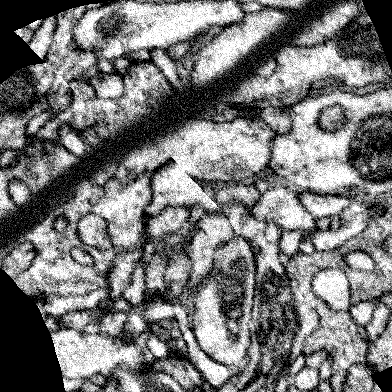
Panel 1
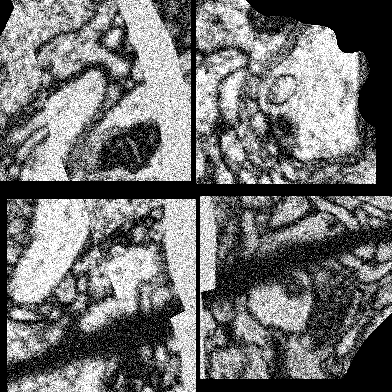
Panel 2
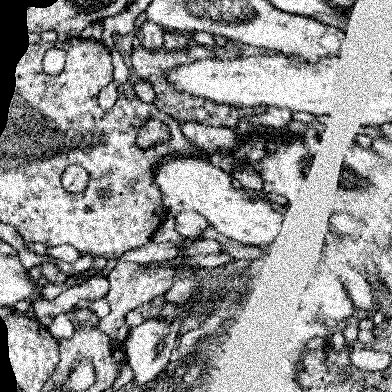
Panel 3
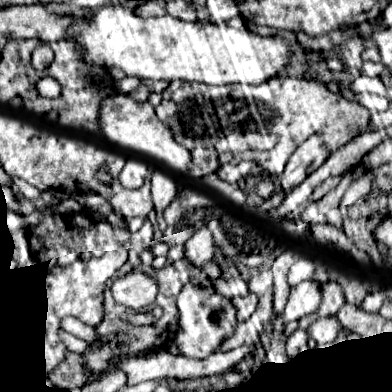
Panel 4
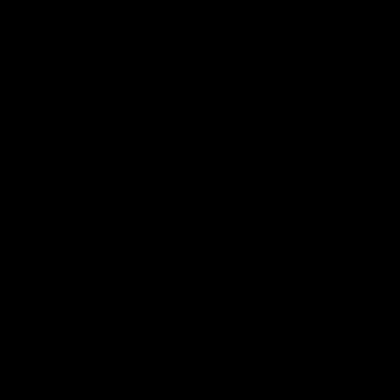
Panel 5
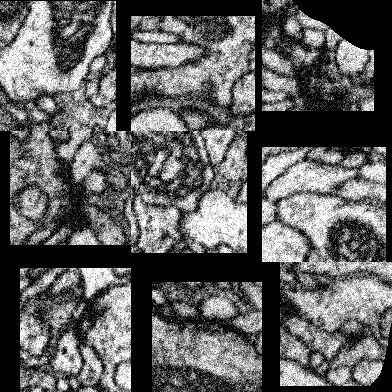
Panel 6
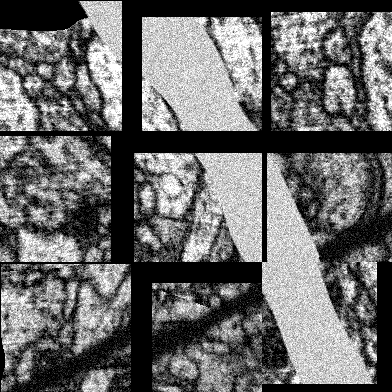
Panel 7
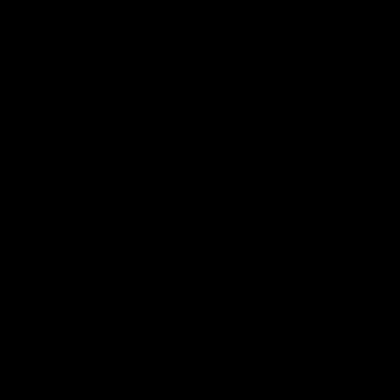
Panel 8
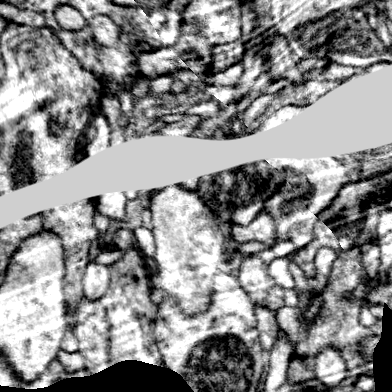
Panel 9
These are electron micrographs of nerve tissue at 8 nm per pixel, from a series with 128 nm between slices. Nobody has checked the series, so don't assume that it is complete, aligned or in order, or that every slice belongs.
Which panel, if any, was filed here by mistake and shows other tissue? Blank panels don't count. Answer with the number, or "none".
7

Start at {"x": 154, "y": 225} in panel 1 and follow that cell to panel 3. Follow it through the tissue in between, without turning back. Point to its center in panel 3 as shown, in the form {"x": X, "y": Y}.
{"x": 190, "y": 225}

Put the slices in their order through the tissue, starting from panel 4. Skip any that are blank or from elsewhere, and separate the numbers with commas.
4, 2, 3, 1, 9, 6

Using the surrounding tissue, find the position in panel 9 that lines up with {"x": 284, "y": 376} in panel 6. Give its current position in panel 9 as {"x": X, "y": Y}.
{"x": 46, "y": 315}

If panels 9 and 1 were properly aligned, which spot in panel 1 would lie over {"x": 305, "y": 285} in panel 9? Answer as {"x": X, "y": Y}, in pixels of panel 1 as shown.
{"x": 321, "y": 249}

